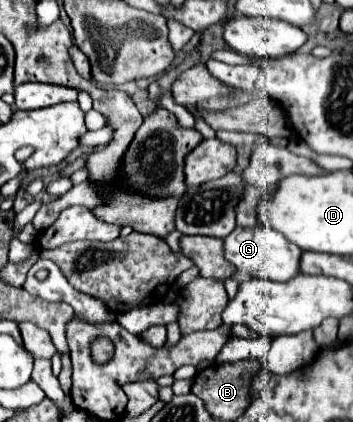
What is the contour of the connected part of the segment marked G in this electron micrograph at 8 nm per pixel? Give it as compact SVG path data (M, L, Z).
M257 225L253 229L235 227L223 239L223 255L237 269L237 273L243 277L257 277L257 279L269 279L269 281L289 281L299 273L301 249L297 249L297 245L289 243L279 231L265 227L265 225Z

